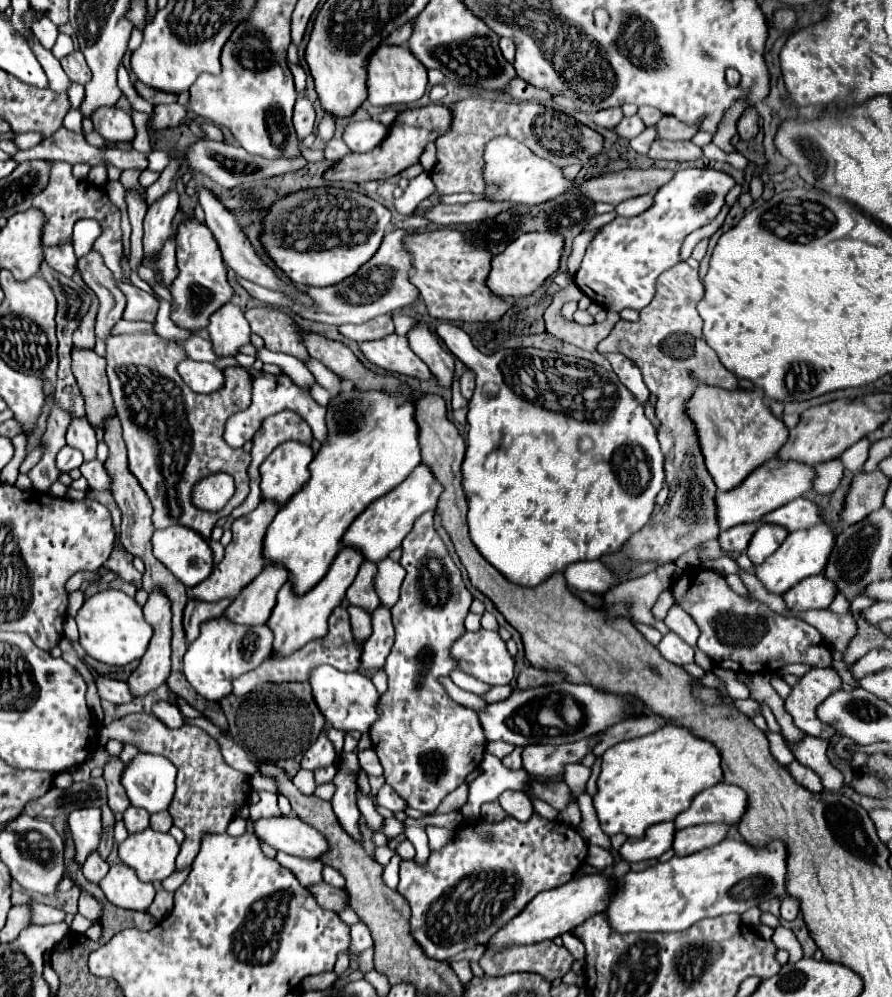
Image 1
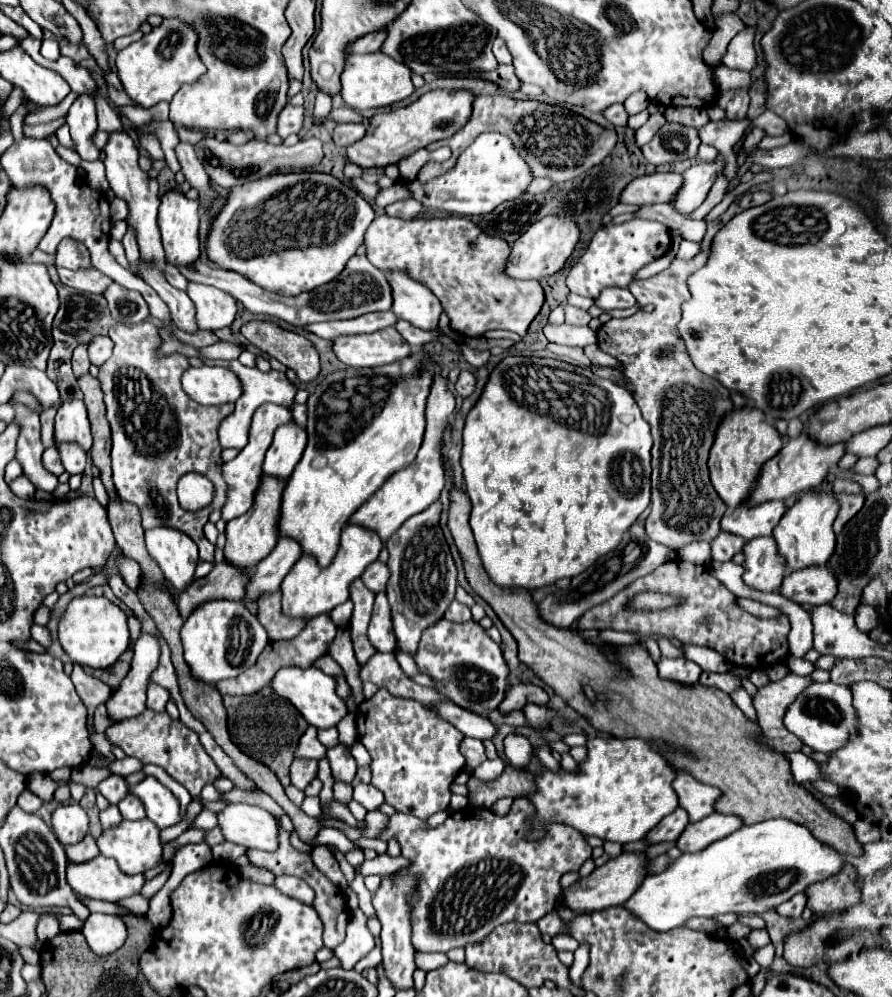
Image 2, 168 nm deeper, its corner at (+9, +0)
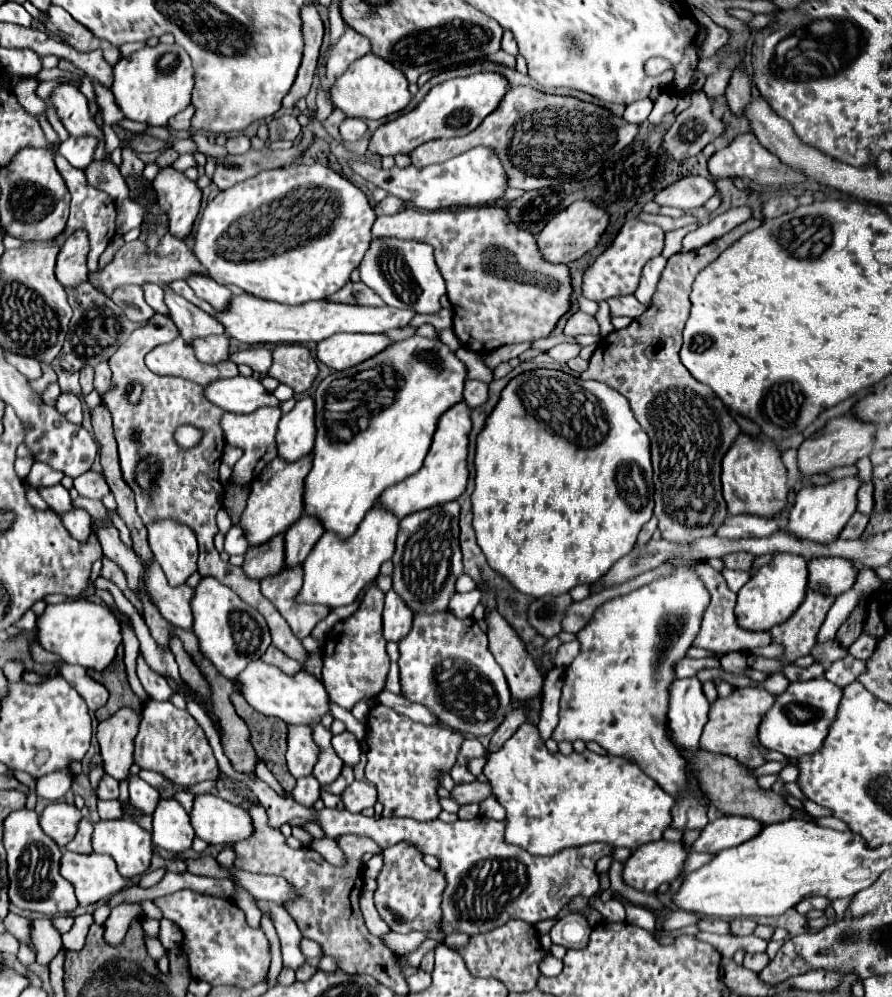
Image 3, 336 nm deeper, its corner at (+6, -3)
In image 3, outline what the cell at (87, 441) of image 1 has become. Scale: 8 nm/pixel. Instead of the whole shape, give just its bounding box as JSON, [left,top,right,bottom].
[57,394,83,426]

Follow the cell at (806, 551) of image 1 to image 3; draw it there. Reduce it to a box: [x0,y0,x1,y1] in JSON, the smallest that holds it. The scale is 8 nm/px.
[785,478,861,544]

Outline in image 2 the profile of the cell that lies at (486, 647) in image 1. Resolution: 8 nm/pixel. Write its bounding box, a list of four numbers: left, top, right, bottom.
[412,619,508,717]

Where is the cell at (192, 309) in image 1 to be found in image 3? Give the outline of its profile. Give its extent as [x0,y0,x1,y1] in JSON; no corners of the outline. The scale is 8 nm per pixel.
[153,166,201,238]

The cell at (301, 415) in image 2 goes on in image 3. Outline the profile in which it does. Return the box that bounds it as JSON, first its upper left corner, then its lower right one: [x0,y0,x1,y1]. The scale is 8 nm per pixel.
[203,376,281,414]

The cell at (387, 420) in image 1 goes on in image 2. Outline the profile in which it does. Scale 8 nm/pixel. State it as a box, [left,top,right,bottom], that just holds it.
[280,349,440,567]

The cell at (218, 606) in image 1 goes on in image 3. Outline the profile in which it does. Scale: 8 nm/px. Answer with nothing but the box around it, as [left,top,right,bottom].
[243,536,283,580]

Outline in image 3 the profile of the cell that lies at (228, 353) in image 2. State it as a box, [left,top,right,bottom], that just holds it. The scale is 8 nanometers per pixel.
[231,346,271,374]

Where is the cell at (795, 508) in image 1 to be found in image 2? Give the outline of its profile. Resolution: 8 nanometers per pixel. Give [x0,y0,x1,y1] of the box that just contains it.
[722,501,786,541]

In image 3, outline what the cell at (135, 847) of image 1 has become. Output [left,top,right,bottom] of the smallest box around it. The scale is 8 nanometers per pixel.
[93,818,151,878]

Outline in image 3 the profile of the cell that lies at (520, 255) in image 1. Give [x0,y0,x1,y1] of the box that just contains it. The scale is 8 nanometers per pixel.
[537,200,609,264]

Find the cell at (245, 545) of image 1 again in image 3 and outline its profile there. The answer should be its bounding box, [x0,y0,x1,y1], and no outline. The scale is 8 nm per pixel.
[239,456,311,546]

